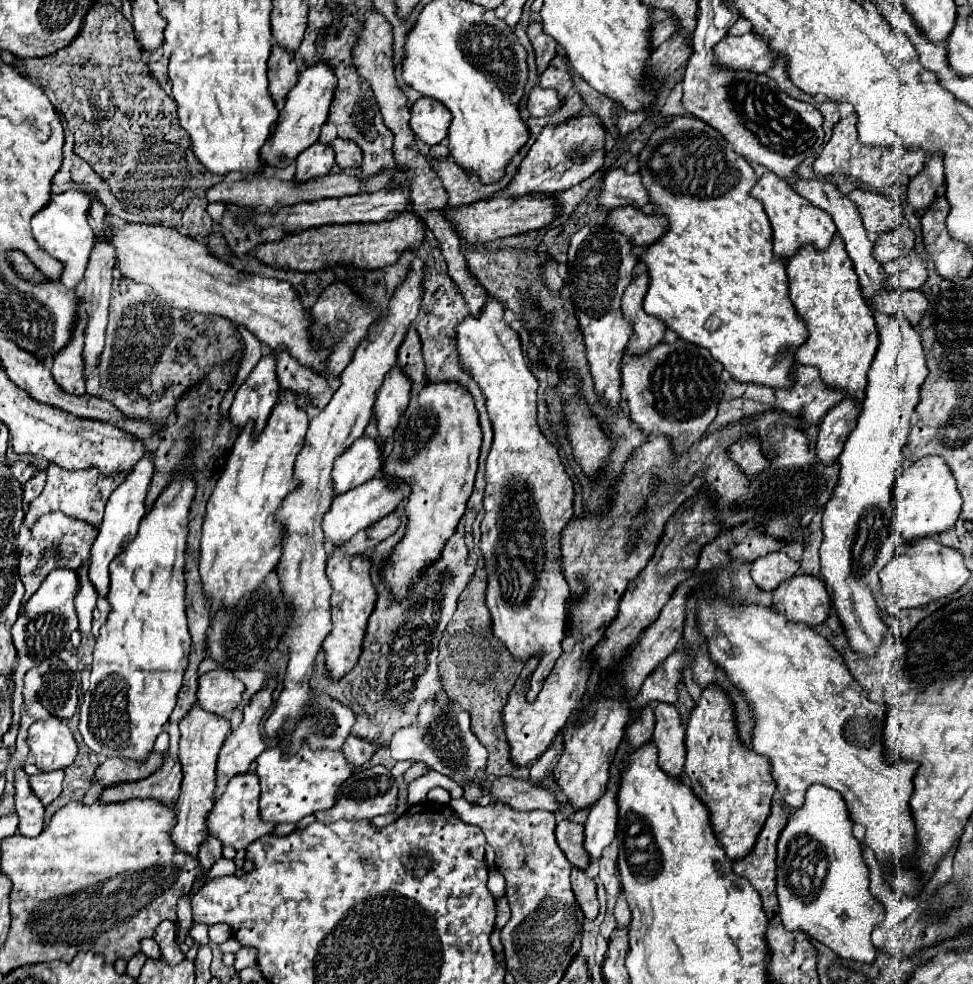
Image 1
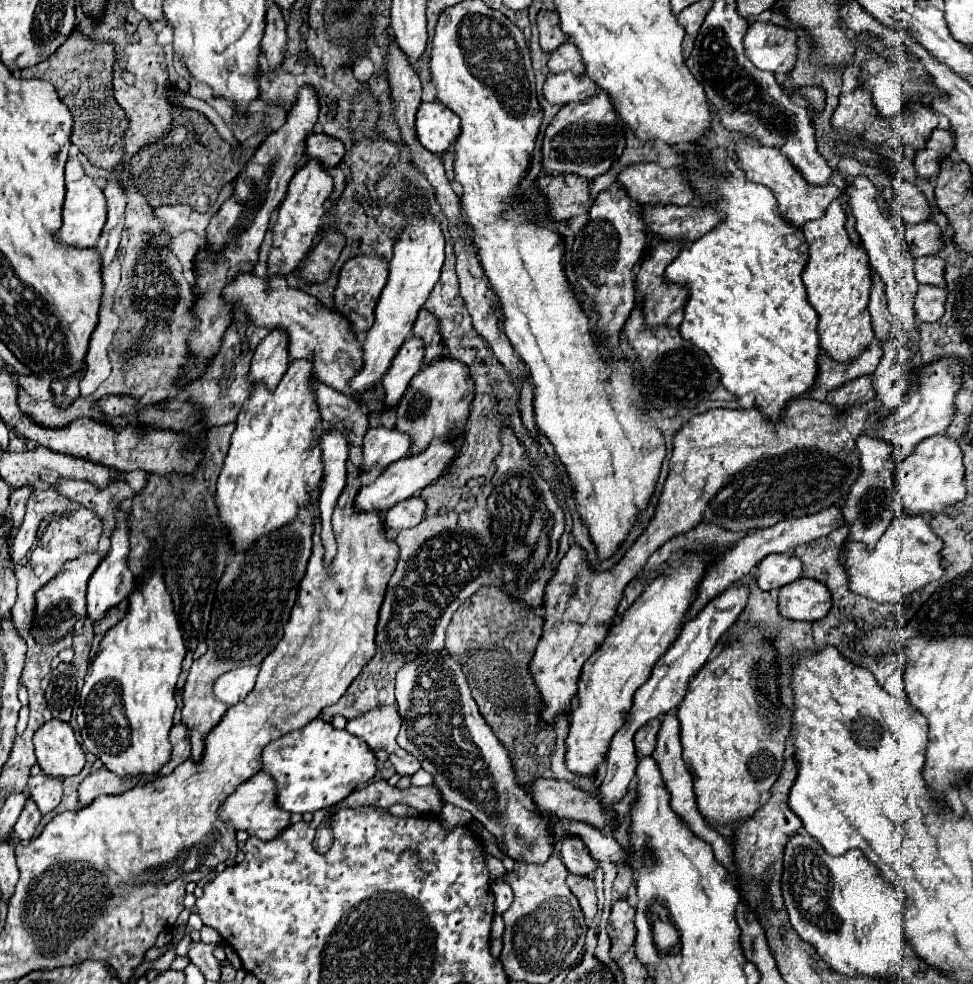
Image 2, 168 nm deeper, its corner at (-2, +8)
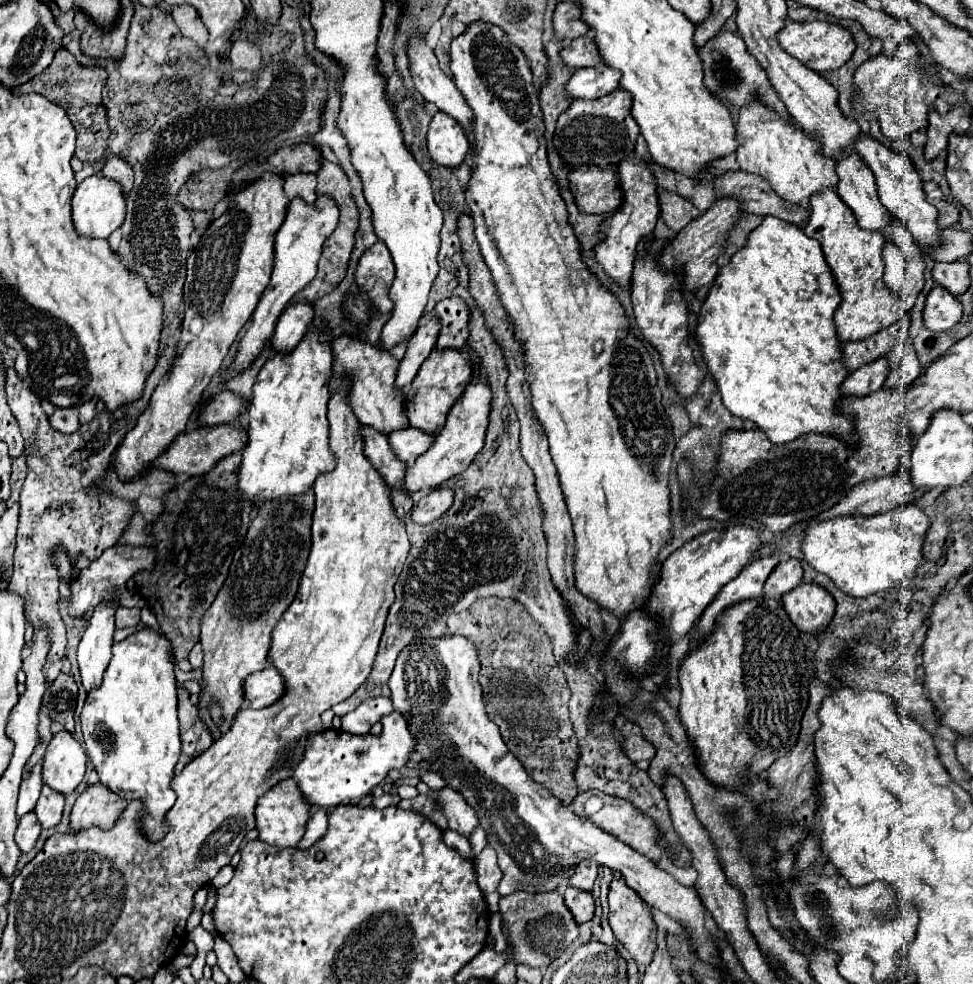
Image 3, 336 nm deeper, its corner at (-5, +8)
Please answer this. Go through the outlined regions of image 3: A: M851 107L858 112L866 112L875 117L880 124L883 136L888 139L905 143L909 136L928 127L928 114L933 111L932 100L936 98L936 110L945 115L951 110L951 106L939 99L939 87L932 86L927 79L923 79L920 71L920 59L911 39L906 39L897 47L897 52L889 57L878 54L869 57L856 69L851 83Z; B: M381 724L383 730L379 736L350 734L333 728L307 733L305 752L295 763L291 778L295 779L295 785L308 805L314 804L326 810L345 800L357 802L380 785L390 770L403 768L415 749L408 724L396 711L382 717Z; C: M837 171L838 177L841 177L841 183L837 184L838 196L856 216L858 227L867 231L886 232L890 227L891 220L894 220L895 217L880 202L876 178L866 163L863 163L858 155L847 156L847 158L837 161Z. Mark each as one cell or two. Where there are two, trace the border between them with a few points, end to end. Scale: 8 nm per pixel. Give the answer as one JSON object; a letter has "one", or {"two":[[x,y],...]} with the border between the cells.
{"A":"one","B":"one","C":"one"}

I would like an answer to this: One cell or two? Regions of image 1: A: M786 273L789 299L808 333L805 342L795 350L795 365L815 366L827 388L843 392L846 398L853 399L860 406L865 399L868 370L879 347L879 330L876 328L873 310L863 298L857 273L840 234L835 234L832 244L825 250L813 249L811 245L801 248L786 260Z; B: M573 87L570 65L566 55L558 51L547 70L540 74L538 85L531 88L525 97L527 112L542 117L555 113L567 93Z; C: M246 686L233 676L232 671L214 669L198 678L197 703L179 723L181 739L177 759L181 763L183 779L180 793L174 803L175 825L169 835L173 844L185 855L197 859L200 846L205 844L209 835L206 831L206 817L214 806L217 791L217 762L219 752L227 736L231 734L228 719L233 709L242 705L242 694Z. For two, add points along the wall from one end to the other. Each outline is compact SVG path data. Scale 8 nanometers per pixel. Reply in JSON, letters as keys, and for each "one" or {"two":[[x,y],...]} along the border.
{"A":"one","B":{"two":[[538,85],[552,88],[562,100]]},"C":{"two":[[196,704],[213,713],[227,717]]}}

